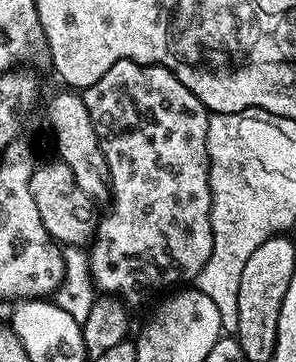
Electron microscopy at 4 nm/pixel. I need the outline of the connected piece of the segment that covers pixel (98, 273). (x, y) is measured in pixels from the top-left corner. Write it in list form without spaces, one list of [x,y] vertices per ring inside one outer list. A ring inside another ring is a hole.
[[[120,60],[96,80],[88,89],[81,91],[84,104],[88,108],[88,116],[92,116],[92,124],[96,128],[98,142],[102,145],[102,151],[106,157],[106,163],[110,169],[108,190],[112,197],[109,199],[110,211],[99,217],[92,239],[92,245],[88,250],[90,264],[90,281],[103,295],[113,296],[123,303],[138,302],[149,290],[166,290],[177,287],[179,284],[190,284],[195,281],[197,275],[204,268],[208,256],[212,252],[212,224],[210,223],[210,157],[206,147],[208,136],[208,120],[210,114],[206,106],[168,68],[163,66],[142,66],[138,62]]]

